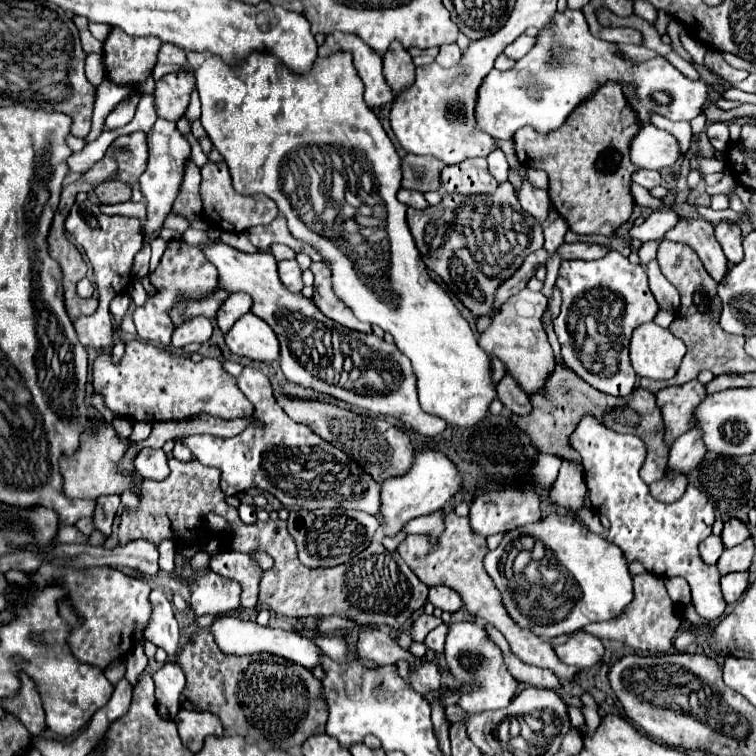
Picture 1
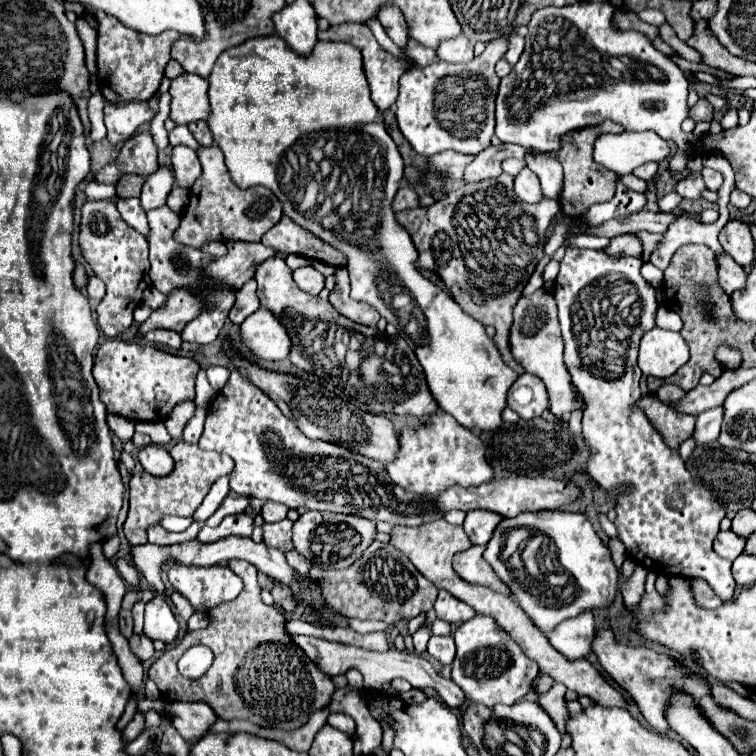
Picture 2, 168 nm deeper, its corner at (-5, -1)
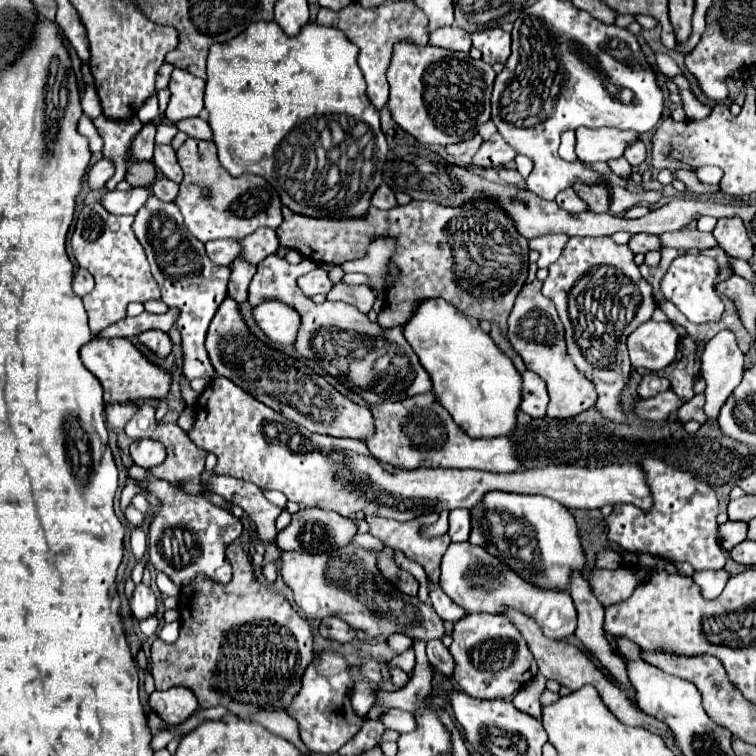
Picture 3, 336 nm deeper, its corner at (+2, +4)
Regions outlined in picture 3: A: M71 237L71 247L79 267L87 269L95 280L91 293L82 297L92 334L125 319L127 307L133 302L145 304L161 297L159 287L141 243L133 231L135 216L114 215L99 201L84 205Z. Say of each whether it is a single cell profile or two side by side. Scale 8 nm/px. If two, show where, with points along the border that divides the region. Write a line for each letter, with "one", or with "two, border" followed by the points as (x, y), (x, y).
A: one

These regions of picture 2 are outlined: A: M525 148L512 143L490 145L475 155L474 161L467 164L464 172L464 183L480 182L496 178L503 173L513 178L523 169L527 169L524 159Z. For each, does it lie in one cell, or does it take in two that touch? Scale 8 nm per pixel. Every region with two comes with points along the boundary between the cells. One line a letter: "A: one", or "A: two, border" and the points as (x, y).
A: two, border (523, 158), (506, 158), (500, 164), (503, 172)

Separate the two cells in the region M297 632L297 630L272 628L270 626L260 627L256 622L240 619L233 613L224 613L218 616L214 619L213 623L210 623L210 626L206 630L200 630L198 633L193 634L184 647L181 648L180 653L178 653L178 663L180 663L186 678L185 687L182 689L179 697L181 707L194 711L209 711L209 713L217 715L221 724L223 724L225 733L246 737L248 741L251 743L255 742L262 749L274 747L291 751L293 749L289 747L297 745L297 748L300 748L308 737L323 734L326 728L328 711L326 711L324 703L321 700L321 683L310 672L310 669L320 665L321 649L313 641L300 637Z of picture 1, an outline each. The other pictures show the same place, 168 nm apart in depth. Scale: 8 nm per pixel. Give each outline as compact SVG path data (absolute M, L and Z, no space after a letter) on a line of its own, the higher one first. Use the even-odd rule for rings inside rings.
M224 613L218 616L213 623L210 623L207 630L211 632L215 643L226 655L243 656L269 653L288 661L294 661L306 669L320 665L320 647L313 641L300 637L297 630L272 628L270 626L260 627L256 622L240 619L233 613Z
M207 629L193 634L181 648L177 659L186 678L185 687L179 697L181 707L194 711L209 711L217 715L227 734L246 737L262 749L274 747L291 751L293 749L289 747L297 745L297 748L300 748L308 737L321 735L325 731L328 711L321 700L321 683L312 675L310 669L294 661L269 653L226 655Z

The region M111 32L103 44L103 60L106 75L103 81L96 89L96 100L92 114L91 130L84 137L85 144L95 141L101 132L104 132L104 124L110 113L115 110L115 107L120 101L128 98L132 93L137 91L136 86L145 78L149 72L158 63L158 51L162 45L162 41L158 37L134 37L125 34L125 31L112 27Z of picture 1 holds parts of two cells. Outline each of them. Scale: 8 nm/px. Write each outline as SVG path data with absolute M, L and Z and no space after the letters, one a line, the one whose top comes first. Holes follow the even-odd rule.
M117 27L110 30L102 54L106 74L113 82L137 86L158 63L162 41L154 36L127 35Z
M104 75L103 81L96 89L96 100L92 114L91 130L84 137L85 144L95 141L101 132L104 132L104 124L110 113L120 101L128 98L132 93L137 91L136 86L132 84L120 84L113 82L109 76Z

